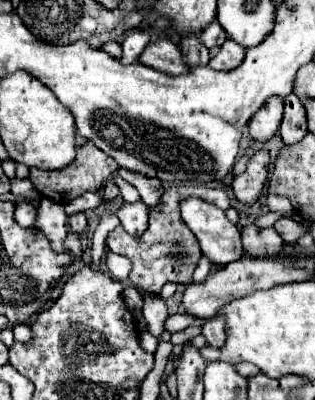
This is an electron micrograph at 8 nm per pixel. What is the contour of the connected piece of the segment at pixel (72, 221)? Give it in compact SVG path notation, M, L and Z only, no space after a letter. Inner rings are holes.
M77 213L77 215L71 215L69 217L69 231L75 233L75 235L81 235L87 227L87 219L83 213Z

